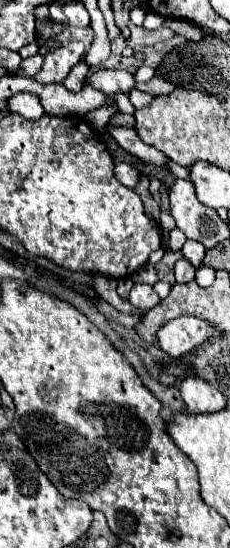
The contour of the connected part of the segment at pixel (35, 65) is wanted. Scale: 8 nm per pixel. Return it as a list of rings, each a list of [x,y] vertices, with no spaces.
[[[35,55],[35,57],[29,57],[29,59],[23,59],[21,63],[21,69],[19,69],[19,75],[25,75],[25,77],[35,77],[43,67],[43,55]]]

